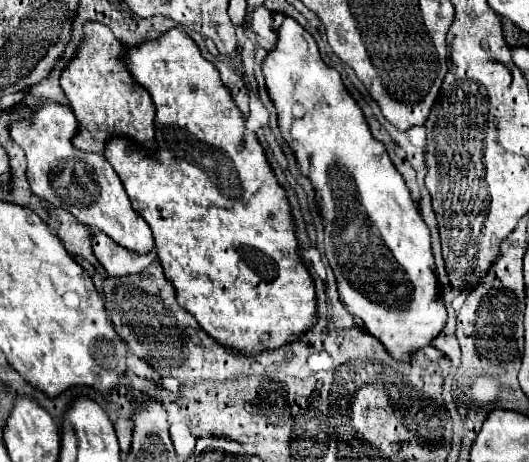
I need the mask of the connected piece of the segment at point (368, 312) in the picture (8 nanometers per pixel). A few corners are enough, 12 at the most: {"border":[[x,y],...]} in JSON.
{"border":[[286,17],[262,65],[342,305],[394,359],[446,323],[384,143]]}

